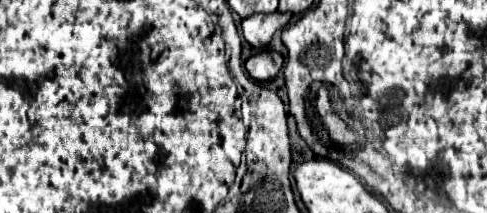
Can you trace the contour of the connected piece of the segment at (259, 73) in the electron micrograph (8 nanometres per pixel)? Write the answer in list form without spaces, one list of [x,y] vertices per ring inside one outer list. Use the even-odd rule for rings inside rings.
[[[273,50],[259,52],[247,60],[247,72],[257,82],[271,82],[283,66],[283,56]]]

